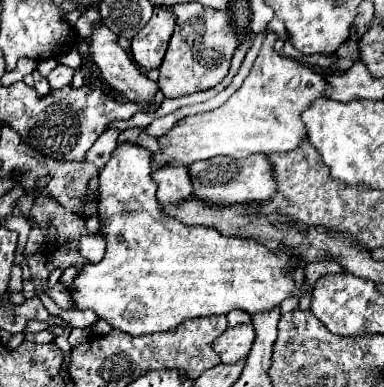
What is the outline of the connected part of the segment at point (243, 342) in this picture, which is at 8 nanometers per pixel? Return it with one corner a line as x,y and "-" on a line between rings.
252,323
228,327
212,345
220,355
222,363
236,363
242,357
248,357
254,341

